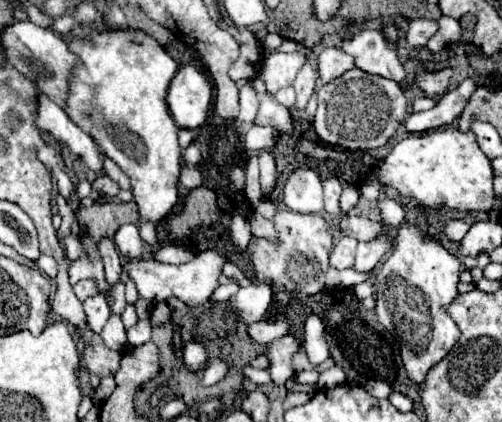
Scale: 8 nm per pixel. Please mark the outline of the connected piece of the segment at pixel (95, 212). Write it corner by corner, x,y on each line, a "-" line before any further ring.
106,202
94,204
90,208
82,208
76,212
78,224
100,244
102,238
114,238
116,230
124,224
138,222
138,206
136,202

